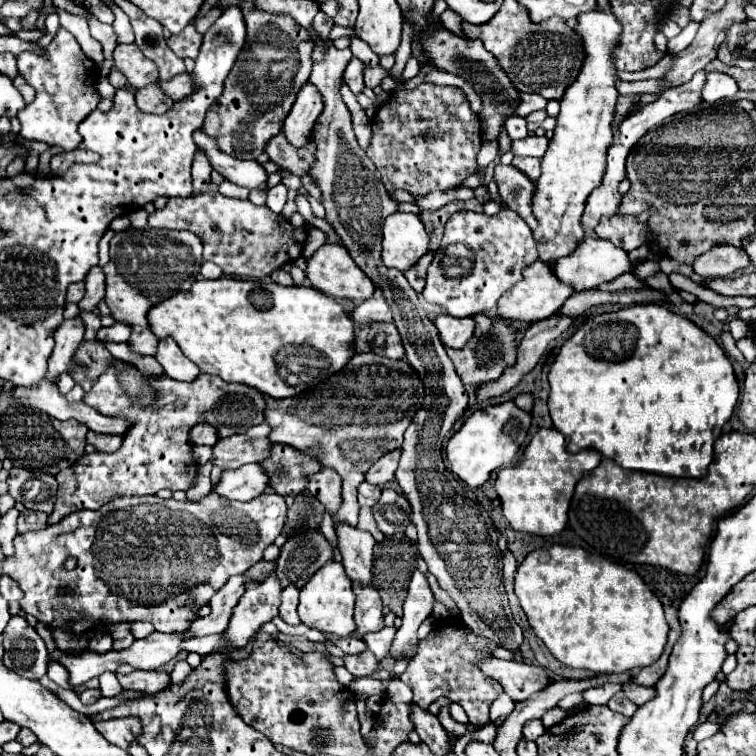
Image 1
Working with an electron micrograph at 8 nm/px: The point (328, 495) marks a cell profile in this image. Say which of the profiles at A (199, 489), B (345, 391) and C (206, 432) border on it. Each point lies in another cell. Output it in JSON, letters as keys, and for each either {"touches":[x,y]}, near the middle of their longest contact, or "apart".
{"A":"apart","B":{"touches":[341,485]},"C":"apart"}

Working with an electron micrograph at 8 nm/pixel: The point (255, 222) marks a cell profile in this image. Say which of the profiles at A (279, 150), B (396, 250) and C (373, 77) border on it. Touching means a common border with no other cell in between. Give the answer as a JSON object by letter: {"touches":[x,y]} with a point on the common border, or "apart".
{"A":"apart","B":"apart","C":"apart"}

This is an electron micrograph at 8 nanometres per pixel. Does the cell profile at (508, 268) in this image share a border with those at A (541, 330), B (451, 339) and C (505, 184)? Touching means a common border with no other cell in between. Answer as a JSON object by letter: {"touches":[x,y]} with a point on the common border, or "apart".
{"A":"apart","B":{"touches":[457,316]},"C":{"touches":[519,216]}}

